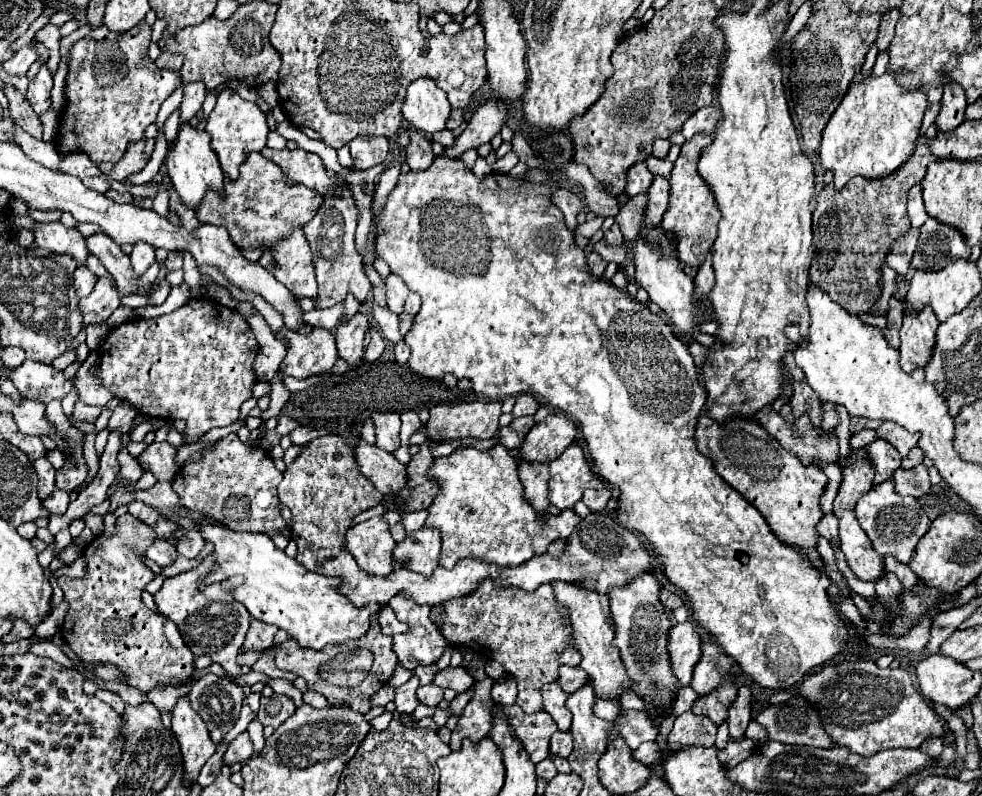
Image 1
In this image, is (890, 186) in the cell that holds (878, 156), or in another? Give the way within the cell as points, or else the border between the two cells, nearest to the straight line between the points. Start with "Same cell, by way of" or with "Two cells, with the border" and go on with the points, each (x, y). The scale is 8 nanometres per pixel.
Two cells, with the border (847, 185), (851, 179), (858, 176), (873, 180), (882, 179), (896, 173), (908, 162), (909, 157), (914, 155), (917, 146)

